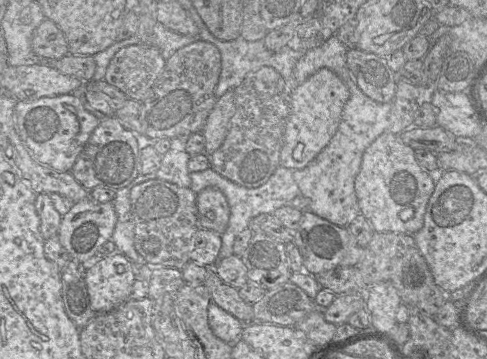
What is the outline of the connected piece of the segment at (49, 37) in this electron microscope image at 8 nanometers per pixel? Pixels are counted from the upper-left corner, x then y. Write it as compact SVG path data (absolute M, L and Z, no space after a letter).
M44 19L34 30L31 46L36 55L48 61L57 61L69 52L65 35L50 19Z

